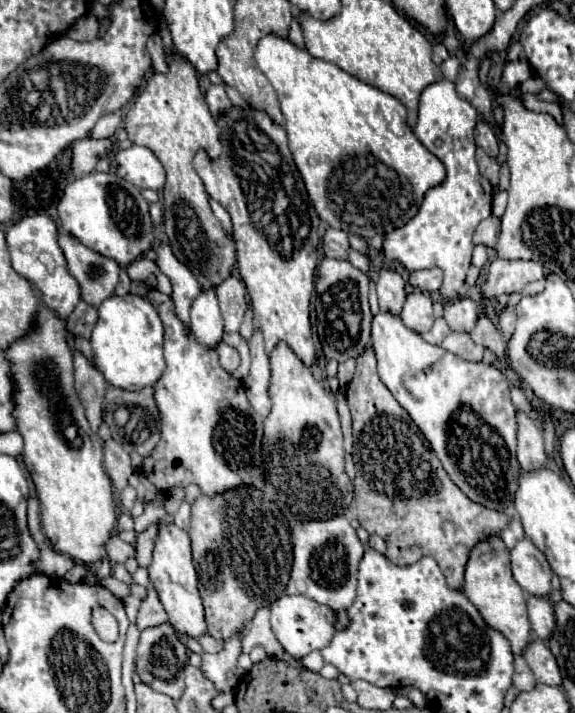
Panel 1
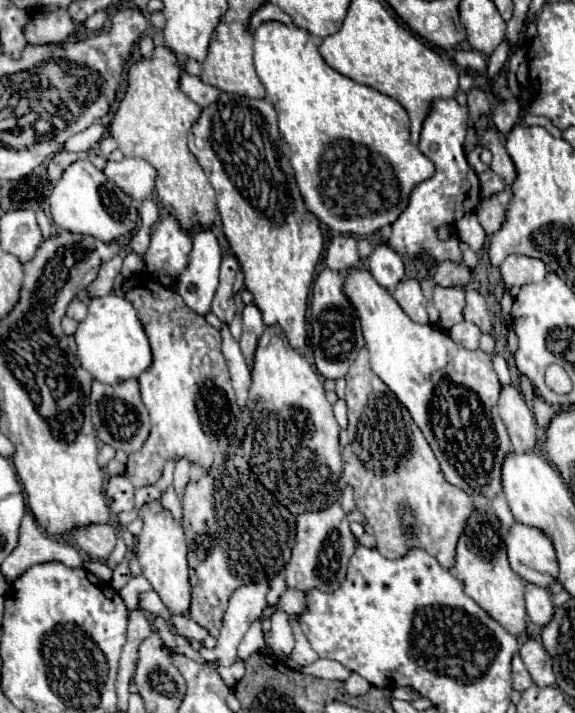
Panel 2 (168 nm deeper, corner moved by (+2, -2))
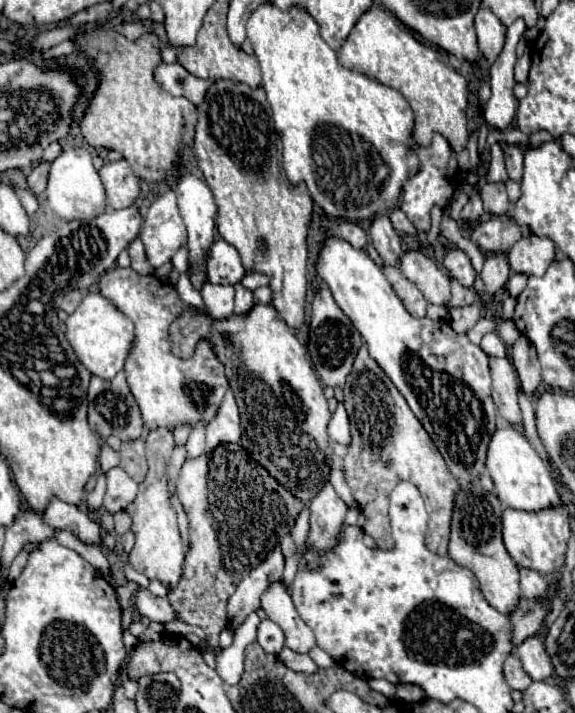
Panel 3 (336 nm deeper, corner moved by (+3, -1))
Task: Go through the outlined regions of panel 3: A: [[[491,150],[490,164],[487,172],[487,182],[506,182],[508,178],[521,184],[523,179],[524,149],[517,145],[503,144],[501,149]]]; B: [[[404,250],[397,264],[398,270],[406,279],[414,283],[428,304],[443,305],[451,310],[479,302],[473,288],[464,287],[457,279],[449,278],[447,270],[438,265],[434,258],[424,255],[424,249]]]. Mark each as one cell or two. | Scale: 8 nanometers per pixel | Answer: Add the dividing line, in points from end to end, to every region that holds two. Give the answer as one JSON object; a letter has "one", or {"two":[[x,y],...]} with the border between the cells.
{"A":{"two":[[501,148],[504,154],[504,165],[509,177]]},"B":{"two":[[450,278],[450,296],[445,306]]}}

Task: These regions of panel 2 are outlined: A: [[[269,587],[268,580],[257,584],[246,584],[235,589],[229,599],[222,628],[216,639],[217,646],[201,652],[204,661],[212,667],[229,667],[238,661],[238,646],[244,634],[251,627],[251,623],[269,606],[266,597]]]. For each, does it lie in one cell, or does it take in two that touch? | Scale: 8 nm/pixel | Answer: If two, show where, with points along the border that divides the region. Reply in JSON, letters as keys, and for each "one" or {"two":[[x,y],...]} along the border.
{"A":"one"}

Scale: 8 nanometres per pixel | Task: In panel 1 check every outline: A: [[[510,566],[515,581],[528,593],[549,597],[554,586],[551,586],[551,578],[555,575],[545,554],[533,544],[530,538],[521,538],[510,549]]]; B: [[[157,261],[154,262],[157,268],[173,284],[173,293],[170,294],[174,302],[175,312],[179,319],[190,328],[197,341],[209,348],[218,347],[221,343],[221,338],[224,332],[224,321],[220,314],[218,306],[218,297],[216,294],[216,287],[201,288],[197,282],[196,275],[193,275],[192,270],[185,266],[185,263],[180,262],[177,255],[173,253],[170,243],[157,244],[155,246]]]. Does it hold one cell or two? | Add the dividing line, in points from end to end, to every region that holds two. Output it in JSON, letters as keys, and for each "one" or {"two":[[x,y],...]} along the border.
{"A":"one","B":{"two":[[201,288],[189,306],[190,324]]}}

